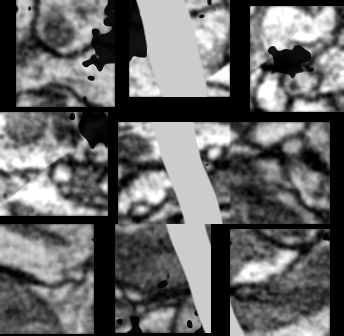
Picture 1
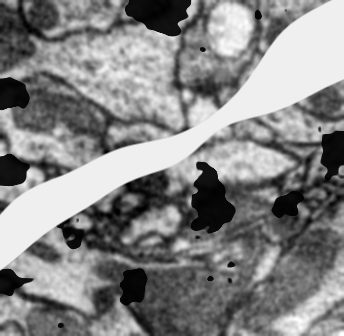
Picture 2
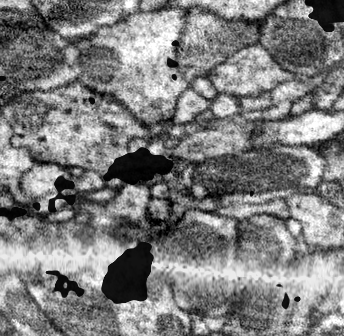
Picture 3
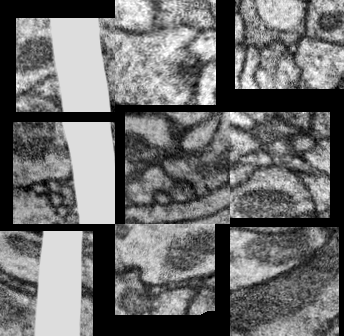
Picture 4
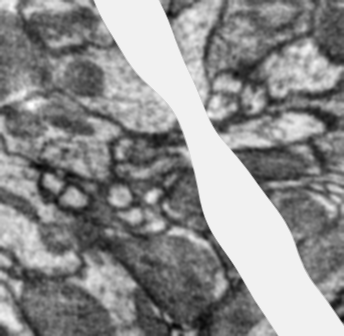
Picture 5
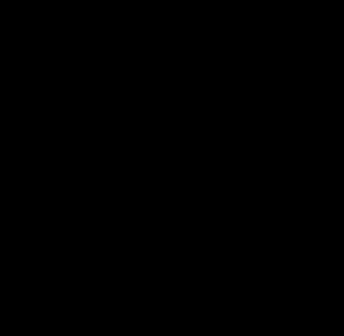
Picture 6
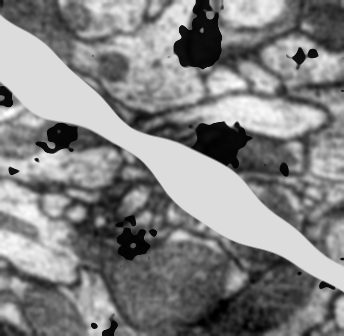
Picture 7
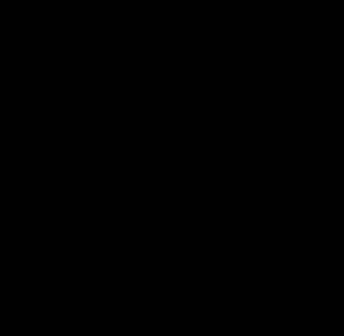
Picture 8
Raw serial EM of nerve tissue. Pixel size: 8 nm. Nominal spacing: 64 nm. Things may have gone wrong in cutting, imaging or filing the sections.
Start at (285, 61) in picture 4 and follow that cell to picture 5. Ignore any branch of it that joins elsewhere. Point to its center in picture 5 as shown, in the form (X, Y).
(253, 99)

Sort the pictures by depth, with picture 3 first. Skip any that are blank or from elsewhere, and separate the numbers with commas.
3, 5, 7, 2, 1, 4

